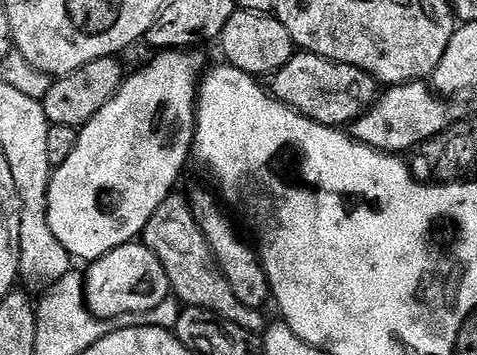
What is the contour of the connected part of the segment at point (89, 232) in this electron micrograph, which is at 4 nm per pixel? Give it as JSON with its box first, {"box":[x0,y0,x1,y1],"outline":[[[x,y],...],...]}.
{"box":[46,50,204,262],"outline":[[[162,50],[155,55],[158,57],[151,64],[144,65],[139,72],[134,72],[131,76],[129,73],[123,79],[122,85],[119,86],[118,93],[80,129],[76,150],[72,150],[68,162],[64,162],[59,168],[53,169],[50,177],[50,188],[46,192],[48,198],[48,210],[46,211],[48,226],[54,237],[60,242],[60,246],[64,246],[64,250],[68,250],[75,261],[93,262],[120,246],[137,241],[142,235],[144,226],[148,226],[148,218],[152,218],[152,214],[156,214],[156,206],[160,206],[160,202],[164,202],[164,198],[168,198],[175,191],[174,183],[177,182],[178,175],[181,174],[182,167],[186,164],[186,159],[188,161],[191,159],[194,146],[198,85],[204,72],[202,60],[196,53],[197,51],[194,50]]]}

